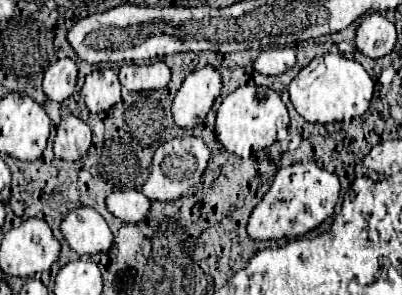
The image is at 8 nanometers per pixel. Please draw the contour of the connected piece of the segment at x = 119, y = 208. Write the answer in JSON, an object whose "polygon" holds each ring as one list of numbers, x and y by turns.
{"polygon":[[117,190,107,198,107,210,123,222,141,222,147,218,151,200,139,190]]}

